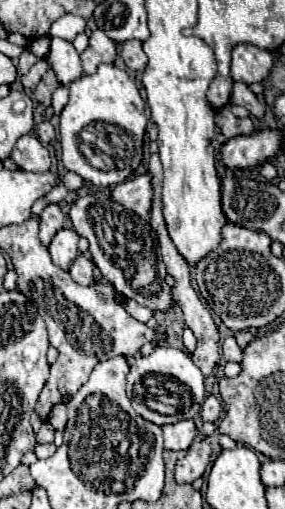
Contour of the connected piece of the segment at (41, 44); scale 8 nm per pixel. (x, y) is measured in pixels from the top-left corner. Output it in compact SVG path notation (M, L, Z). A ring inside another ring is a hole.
M48 36L36 38L36 40L30 44L30 50L32 50L38 58L46 58L48 52L50 52L50 38L48 38Z

